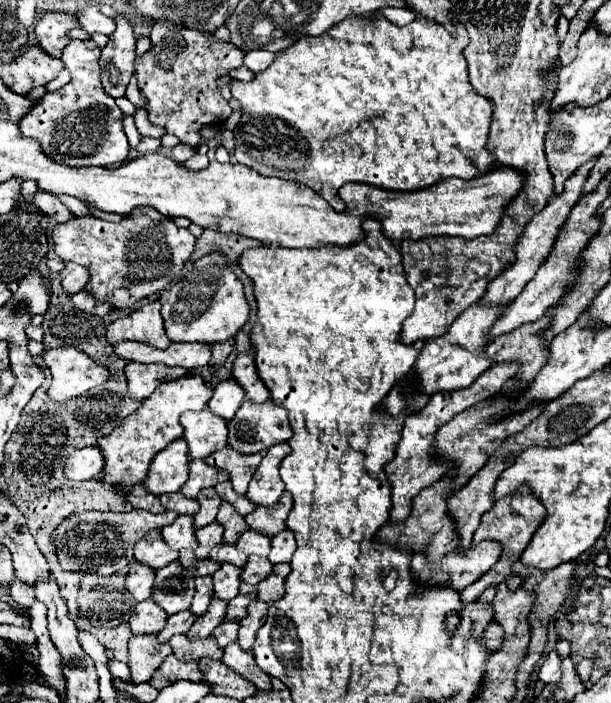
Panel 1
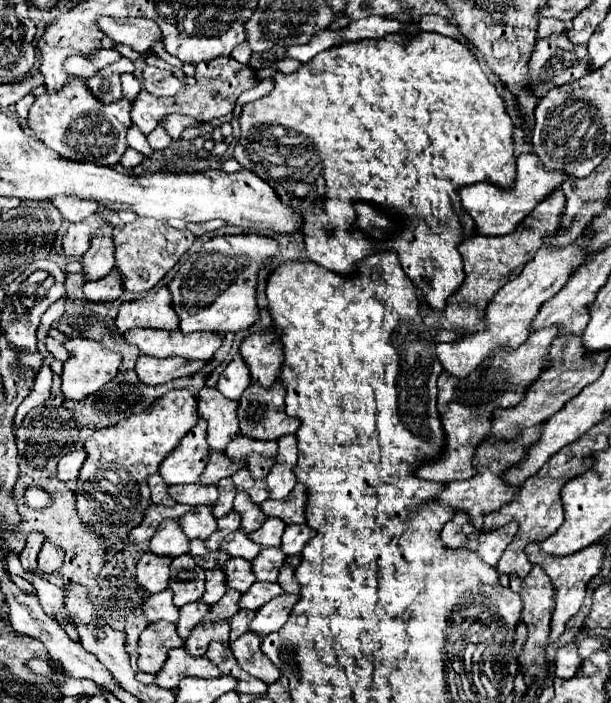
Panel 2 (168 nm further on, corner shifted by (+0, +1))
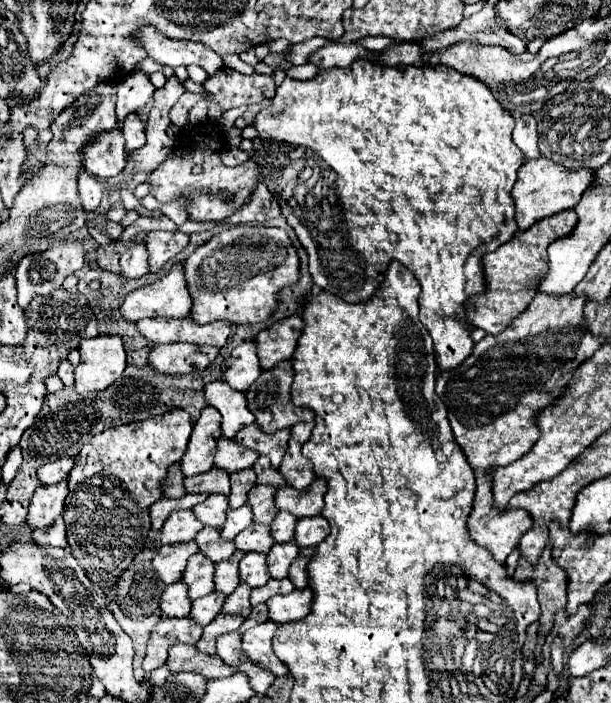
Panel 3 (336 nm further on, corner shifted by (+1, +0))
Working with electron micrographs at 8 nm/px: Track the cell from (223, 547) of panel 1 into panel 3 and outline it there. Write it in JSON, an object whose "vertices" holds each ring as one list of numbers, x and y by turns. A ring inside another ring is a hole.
{"vertices":[[252,524,250,528,242,530,236,538,236,548,242,552,270,552,274,546,274,538,270,536,270,526,264,524]]}

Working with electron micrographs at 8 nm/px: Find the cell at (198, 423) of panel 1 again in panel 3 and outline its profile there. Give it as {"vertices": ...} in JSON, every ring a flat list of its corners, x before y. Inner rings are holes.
{"vertices":[[224,380,210,382,204,388,204,396,210,406,218,408,222,414,222,436,234,438,238,430,254,424,254,414,248,410,244,392,230,388]]}

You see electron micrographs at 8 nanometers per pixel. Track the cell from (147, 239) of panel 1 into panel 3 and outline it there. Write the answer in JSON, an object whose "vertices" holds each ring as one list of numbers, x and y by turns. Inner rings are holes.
{"vertices":[[150,232,144,240,150,252,150,270,158,272,170,258,182,252,188,246,188,236,182,232]]}

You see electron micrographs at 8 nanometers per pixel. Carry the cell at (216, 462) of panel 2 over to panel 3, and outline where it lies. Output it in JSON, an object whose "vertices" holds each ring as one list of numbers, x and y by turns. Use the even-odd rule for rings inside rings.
{"vertices":[[226,438,218,440,216,468,236,472,236,470,244,470,244,468,254,466,256,460,258,460,258,452,254,452,250,448,242,448,234,440,226,440]]}

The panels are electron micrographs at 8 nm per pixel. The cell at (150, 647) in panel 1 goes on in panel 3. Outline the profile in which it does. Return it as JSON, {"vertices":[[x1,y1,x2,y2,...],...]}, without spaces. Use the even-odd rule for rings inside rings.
{"vertices":[[166,618,160,624,154,626,152,636,148,640,146,658,142,662,142,668,146,674,150,674,154,668,160,668,168,660,168,648,178,642,196,644,202,636,202,626,194,624,194,620,186,618]]}

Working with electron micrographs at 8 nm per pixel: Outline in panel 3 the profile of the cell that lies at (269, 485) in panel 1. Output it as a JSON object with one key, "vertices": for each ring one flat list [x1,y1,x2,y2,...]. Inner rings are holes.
{"vertices":[[314,422,296,424,292,428,288,450,286,450,286,456,280,464,280,472,286,478,288,486,292,486,292,488,306,488,316,478,310,460,306,460,306,456,302,456,302,444,310,438,312,428,314,428]]}

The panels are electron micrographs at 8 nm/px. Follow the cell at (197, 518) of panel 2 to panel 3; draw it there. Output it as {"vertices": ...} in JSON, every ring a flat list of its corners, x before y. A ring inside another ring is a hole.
{"vertices":[[210,494,202,504,196,504,192,510,198,516,198,520,202,520,204,524,222,528,226,520,226,510,228,510,228,496]]}

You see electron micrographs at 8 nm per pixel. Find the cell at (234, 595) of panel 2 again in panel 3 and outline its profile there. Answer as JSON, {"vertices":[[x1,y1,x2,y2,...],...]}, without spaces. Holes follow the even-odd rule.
{"vertices":[[240,584,236,588,234,594,230,594,230,598,226,598,226,604,222,608,224,614,238,614,238,616,248,616,252,612,252,604,250,604,250,592,252,588,248,584]]}

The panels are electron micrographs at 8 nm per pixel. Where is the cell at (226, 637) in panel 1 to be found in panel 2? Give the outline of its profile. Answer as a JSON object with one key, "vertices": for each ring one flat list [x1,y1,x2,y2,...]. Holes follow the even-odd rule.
{"vertices":[[239,611,229,623,231,623,231,641,235,641,239,635,243,635,249,629,249,619,255,617,255,611]]}

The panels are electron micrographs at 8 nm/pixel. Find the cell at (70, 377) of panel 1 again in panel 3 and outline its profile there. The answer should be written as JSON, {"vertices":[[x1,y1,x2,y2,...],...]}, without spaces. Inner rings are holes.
{"vertices":[[96,336,82,340,80,364,74,370,76,392,106,390,126,368,126,352,118,336]]}

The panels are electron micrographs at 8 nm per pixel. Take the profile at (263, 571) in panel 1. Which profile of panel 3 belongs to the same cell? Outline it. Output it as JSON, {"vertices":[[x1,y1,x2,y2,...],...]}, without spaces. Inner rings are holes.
{"vertices":[[294,540,286,542,286,544,274,544,270,554,268,554,268,572,272,578,286,578,288,576,288,568,294,562,294,558,298,556,300,548,298,544,294,544]]}

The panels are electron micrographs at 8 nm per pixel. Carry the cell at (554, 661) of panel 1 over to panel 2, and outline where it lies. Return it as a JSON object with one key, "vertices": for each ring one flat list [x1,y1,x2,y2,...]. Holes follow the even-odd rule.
{"vertices":[[569,643,565,647,561,647,555,655,555,677,561,679,571,679,571,675,577,673,579,665,581,665,581,657,577,653,577,645]]}

